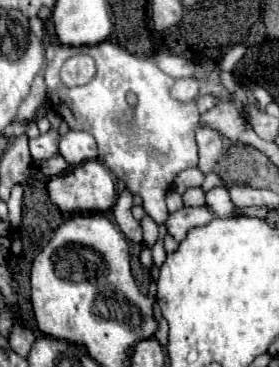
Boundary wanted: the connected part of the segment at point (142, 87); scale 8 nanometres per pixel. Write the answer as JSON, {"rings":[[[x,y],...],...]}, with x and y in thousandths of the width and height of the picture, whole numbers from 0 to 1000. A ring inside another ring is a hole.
{"rings":[[[391,112],[348,123],[176,123],[168,128],[168,270],[190,297],[240,330],[254,351],[319,357],[362,411],[362,444],[391,455],[427,488],[448,493],[455,515],[505,531],[513,569],[548,591],[563,613],[584,613],[606,575],[591,564],[591,531],[613,515],[627,482],[677,455],[706,455],[706,390],[699,346],[713,324],[706,275],[642,281],[606,259],[627,215],[591,204],[534,161],[470,150],[448,128],[405,123]],[[312,144],[348,172],[348,204],[326,226],[290,237],[233,237],[211,215],[211,188],[226,166],[262,150]],[[484,259],[484,286],[455,281],[455,264]]]}

